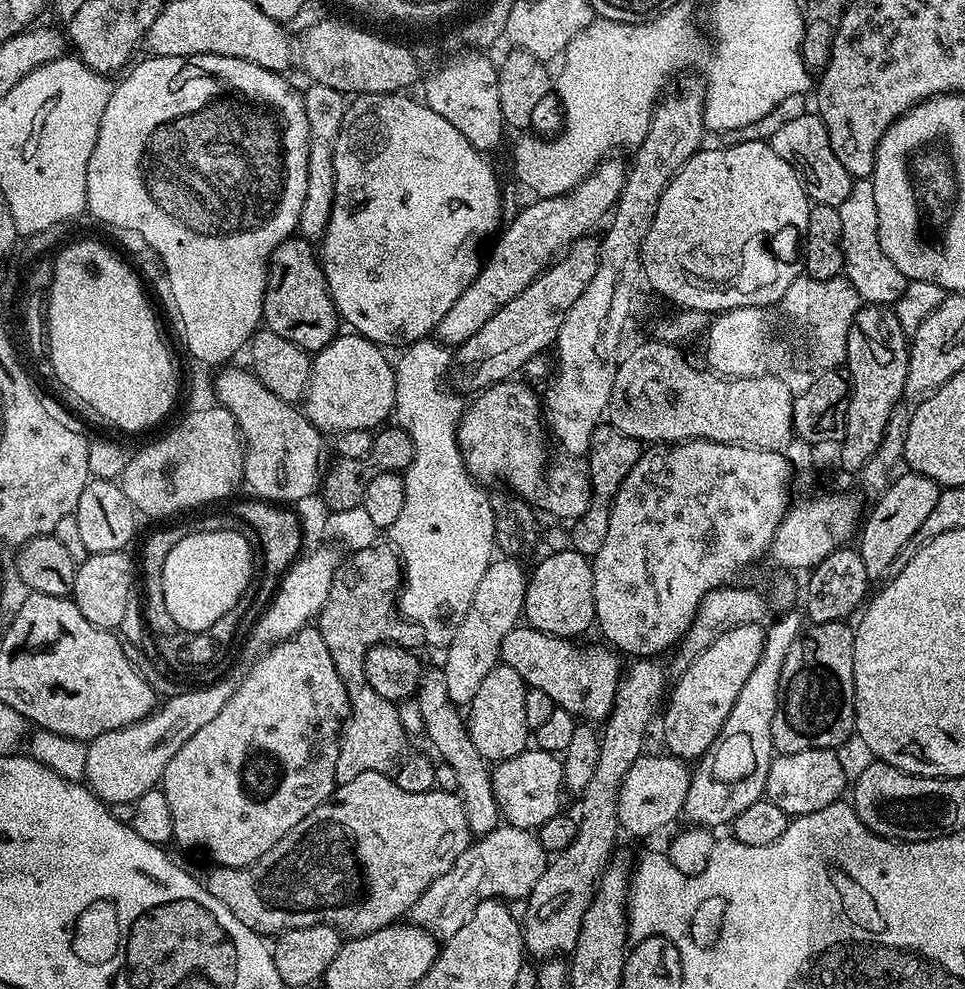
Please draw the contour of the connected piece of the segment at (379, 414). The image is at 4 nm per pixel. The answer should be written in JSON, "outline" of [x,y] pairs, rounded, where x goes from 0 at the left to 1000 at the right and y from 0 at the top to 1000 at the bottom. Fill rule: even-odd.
{"outline":[[[372,338],[349,339],[338,351],[322,361],[323,377],[319,394],[313,401],[316,423],[337,439],[351,439],[359,435],[390,435],[407,420],[410,412],[410,373],[405,363],[398,361],[399,353]]]}

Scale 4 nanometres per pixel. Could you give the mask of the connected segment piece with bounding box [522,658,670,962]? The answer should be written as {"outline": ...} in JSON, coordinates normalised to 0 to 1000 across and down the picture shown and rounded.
{"outline":[[[659,665],[654,670],[642,687],[634,721],[624,732],[620,775],[616,779],[616,787],[611,787],[611,795],[607,795],[600,806],[601,821],[595,851],[585,861],[569,869],[566,880],[562,880],[562,888],[553,892],[553,900],[549,900],[542,915],[543,961],[548,968],[556,967],[560,973],[583,968],[597,960],[603,928],[618,903],[623,884],[635,869],[638,840],[641,842],[645,837],[642,828],[638,826],[642,796],[647,794],[653,775],[657,775],[659,767],[668,759],[667,747],[672,744],[672,735],[679,724],[681,727],[694,692],[689,672],[687,675],[684,671],[676,671],[680,669],[672,665]]]}

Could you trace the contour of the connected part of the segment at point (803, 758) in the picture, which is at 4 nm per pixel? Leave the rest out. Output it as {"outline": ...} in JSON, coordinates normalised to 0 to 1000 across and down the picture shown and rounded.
{"outline":[[[840,756],[827,758],[827,762],[801,763],[798,783],[794,783],[792,805],[818,827],[844,823],[844,819],[860,815],[876,804],[881,793],[870,762],[865,756]]]}

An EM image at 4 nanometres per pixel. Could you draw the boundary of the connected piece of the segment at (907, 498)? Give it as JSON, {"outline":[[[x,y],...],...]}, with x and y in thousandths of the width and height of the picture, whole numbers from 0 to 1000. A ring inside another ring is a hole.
{"outline":[[[944,475],[938,476],[938,481],[933,481],[923,486],[917,497],[911,498],[908,511],[903,511],[897,525],[889,539],[889,557],[893,569],[897,571],[897,580],[901,587],[908,588],[908,585],[917,577],[923,575],[926,564],[943,548],[943,544],[949,542],[950,536],[960,528],[964,516],[972,508],[976,496],[973,489],[964,483]]]}

